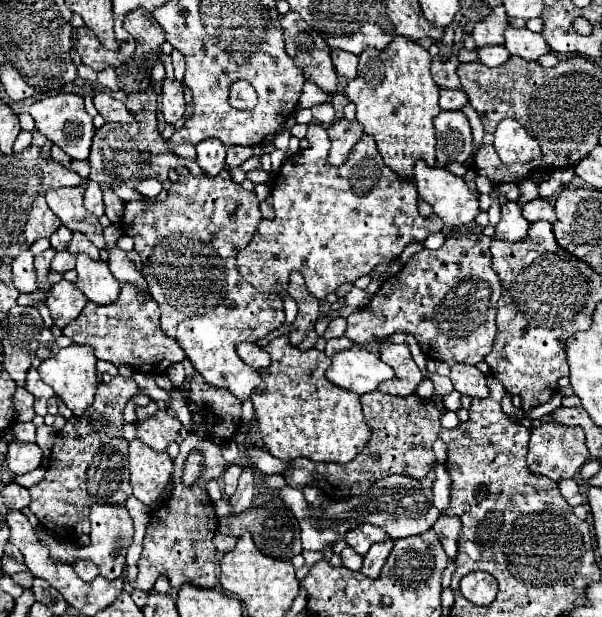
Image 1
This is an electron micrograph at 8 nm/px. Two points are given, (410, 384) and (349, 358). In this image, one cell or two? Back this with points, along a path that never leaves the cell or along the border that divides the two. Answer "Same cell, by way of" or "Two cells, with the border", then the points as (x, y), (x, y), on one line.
Two cells, with the border (379, 390), (379, 386), (384, 381), (389, 381), (395, 375), (392, 367), (384, 363), (380, 356)

